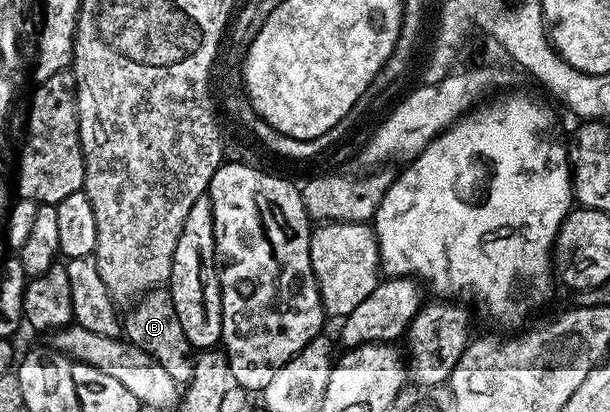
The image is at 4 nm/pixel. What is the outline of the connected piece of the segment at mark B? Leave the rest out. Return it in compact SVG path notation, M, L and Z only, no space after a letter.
M167 287L147 292L131 305L129 312L132 313L122 320L122 332L128 343L150 354L150 358L154 358L154 362L158 362L158 366L162 366L162 370L174 378L177 386L187 386L192 377L194 349L186 334L182 334L182 322L178 322L178 310L174 310L174 298L168 293Z

